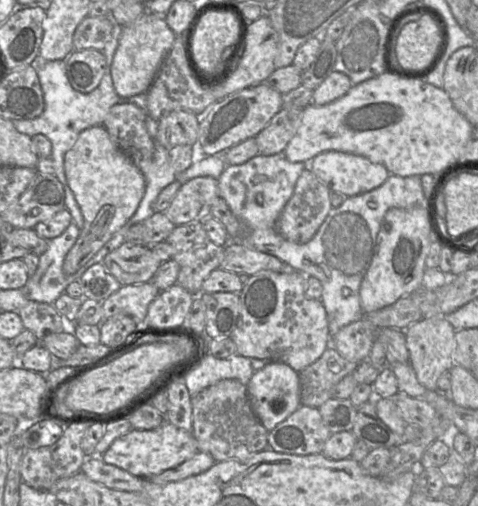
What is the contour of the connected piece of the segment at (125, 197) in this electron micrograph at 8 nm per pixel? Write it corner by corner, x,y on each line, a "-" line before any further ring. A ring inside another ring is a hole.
103,125
90,127
79,134
73,147
65,154
64,171
84,219
83,228
63,263
64,273
72,275
84,266
135,214
145,193
146,180
131,158
111,140

